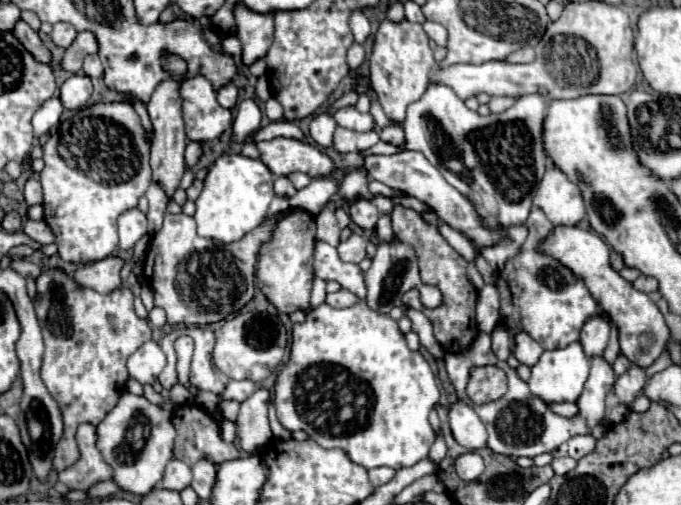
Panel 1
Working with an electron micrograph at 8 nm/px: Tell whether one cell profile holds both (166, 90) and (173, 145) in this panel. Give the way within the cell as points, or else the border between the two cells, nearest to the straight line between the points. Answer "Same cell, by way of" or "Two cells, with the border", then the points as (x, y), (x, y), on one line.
Same cell, by way of (163, 115), (168, 126)

